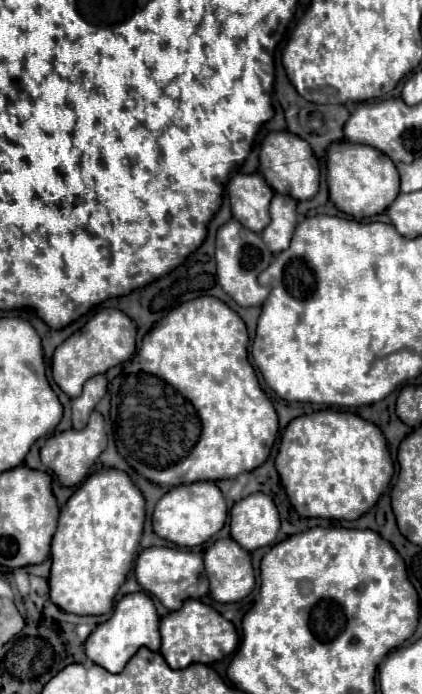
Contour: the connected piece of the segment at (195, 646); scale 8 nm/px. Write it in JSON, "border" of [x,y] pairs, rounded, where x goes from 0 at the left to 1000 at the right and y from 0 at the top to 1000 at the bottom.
{"border":[[[448,863],[438,875],[429,875],[424,880],[405,880],[400,886],[382,890],[377,909],[379,941],[405,964],[434,964],[453,955],[509,955],[547,944],[566,929],[566,918],[552,898],[519,886],[500,872],[486,872],[467,863]]]}

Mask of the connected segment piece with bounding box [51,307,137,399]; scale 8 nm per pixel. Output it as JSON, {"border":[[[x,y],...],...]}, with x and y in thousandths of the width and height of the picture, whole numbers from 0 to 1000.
{"border":[[[254,442],[230,448],[201,471],[178,477],[164,488],[154,488],[126,509],[121,537],[130,552],[145,558],[154,569],[168,575],[192,569],[197,552],[235,537],[249,537],[258,529],[273,529],[291,520],[306,520],[320,509],[320,465],[282,445]]]}

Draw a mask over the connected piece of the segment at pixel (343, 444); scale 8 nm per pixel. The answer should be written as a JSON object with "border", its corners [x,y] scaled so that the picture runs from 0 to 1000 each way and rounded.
{"border":[[[789,589],[713,598],[680,612],[652,673],[709,742],[803,751],[836,751],[874,736],[931,687],[931,664],[903,618],[841,595]]]}

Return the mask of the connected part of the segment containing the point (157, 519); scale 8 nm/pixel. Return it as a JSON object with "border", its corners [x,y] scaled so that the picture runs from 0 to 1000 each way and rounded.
{"border":[[[467,693],[410,702],[377,719],[363,739],[363,765],[424,788],[462,788],[500,777],[514,765],[524,765],[533,751],[538,728],[519,702],[505,693]]]}

